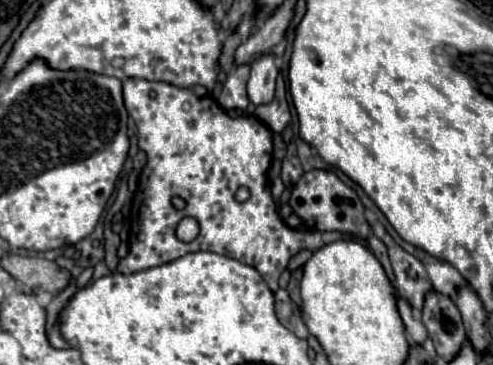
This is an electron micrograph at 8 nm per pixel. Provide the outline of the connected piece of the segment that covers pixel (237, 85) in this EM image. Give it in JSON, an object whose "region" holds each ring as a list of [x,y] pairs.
{"region":[[[240,64],[234,68],[234,72],[228,76],[228,80],[224,82],[224,90],[218,96],[218,102],[224,110],[230,108],[240,108],[246,110],[248,106],[248,94],[246,94],[246,82],[250,76],[250,66],[248,64]]]}

